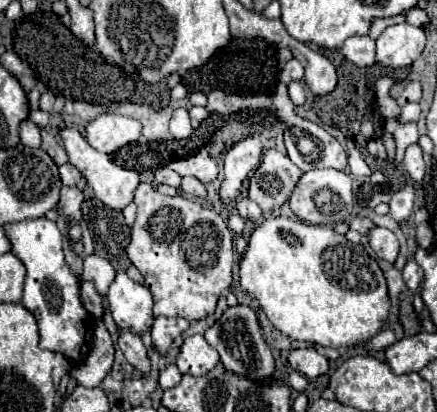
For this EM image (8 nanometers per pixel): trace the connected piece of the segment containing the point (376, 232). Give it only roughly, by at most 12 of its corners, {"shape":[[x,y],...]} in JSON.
{"shape":[[370,230],[370,246],[390,264],[398,256],[398,240],[390,230]]}

